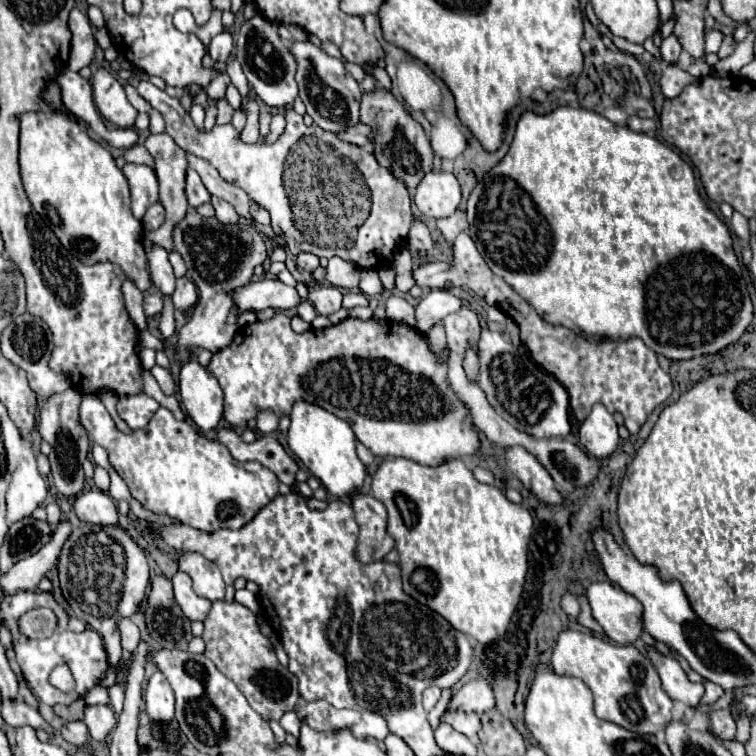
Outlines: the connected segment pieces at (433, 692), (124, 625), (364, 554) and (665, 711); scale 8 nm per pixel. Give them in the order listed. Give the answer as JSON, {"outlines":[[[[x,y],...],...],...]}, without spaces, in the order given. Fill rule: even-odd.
{"outlines":[[[[429,686],[429,688],[423,692],[423,708],[425,708],[425,712],[429,712],[429,710],[437,704],[439,698],[441,698],[441,688]]],[[[123,618],[119,622],[119,630],[121,630],[121,644],[123,644],[123,658],[129,660],[131,654],[135,652],[137,644],[139,644],[139,628],[129,620],[129,618]]],[[[355,492],[351,496],[351,508],[359,524],[359,540],[355,556],[361,564],[371,564],[383,560],[389,550],[393,550],[395,540],[387,534],[387,510],[385,506],[369,494]]],[[[565,630],[553,648],[551,666],[555,674],[583,680],[595,696],[595,714],[601,720],[619,724],[635,734],[657,734],[671,722],[671,698],[663,692],[661,680],[651,664],[635,646],[615,646],[605,638]]]]}

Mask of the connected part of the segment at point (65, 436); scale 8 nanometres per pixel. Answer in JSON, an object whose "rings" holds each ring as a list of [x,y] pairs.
{"rings":[[[69,388],[67,392],[49,396],[39,406],[39,434],[51,446],[49,462],[51,462],[53,484],[57,486],[59,494],[63,494],[69,500],[75,500],[75,496],[83,492],[83,484],[85,484],[83,462],[89,452],[89,440],[79,422],[79,402],[81,402],[81,394],[75,388]]]}

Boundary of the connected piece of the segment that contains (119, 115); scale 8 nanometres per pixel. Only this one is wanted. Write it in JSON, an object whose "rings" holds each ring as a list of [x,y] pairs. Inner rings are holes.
{"rings":[[[99,68],[93,76],[93,100],[107,122],[117,128],[133,128],[137,110],[129,104],[123,86],[107,68]]]}

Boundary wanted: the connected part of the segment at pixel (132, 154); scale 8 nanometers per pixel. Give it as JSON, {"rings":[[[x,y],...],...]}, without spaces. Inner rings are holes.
{"rings":[[[135,144],[135,146],[131,146],[131,148],[127,148],[125,150],[125,154],[123,154],[123,158],[127,160],[127,162],[133,162],[133,164],[145,164],[145,166],[155,166],[155,162],[153,162],[153,156],[147,152],[147,148],[145,146],[141,146],[141,144]]]}

